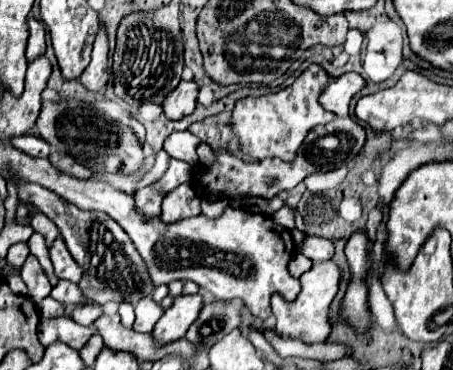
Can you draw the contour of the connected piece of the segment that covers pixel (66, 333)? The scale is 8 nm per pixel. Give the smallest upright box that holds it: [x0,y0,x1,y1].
[39,316,93,350]

